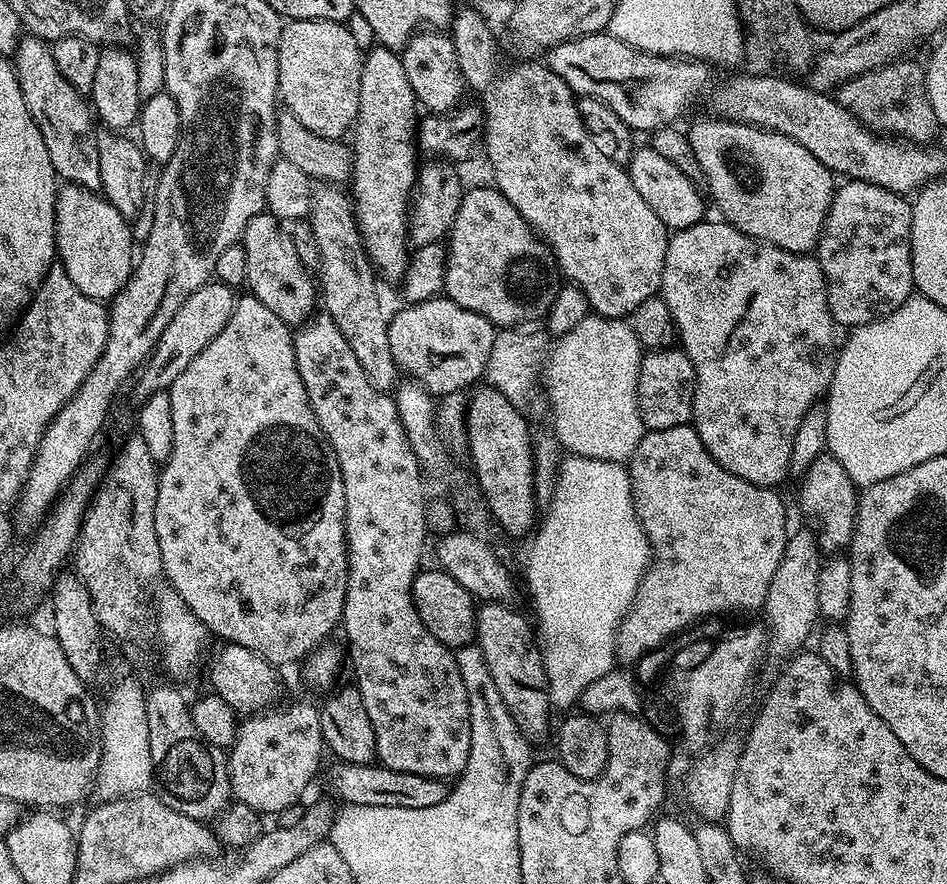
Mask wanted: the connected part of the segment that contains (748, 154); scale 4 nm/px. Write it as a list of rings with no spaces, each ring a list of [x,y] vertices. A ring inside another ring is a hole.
[[[707,119],[694,121],[692,129],[687,129],[686,135],[694,150],[694,158],[698,158],[698,166],[702,166],[703,183],[708,184],[711,203],[713,200],[720,207],[720,212],[724,215],[721,217],[739,232],[744,232],[755,240],[763,240],[765,244],[773,244],[787,252],[811,253],[820,242],[820,232],[832,205],[833,173],[829,172],[825,164],[818,162],[818,158],[814,158],[814,154],[806,150],[806,146],[782,134],[749,124],[734,124],[730,120]]]

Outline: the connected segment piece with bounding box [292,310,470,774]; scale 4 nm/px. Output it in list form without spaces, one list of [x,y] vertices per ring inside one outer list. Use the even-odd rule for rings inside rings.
[[[320,310],[308,317],[303,324],[295,329],[294,339],[292,341],[294,346],[294,358],[296,359],[296,369],[302,378],[302,386],[306,386],[306,394],[310,406],[314,410],[314,414],[318,418],[318,426],[322,426],[324,437],[330,442],[330,446],[336,451],[338,458],[338,466],[342,470],[342,482],[346,490],[346,518],[344,519],[344,529],[346,530],[346,542],[348,543],[348,585],[346,586],[346,594],[344,595],[344,615],[342,617],[342,632],[344,628],[344,636],[348,639],[348,652],[352,655],[352,664],[356,667],[356,680],[354,686],[362,694],[362,702],[366,705],[366,714],[370,714],[370,726],[374,726],[374,742],[376,743],[376,760],[383,764],[385,768],[390,770],[402,770],[403,772],[413,772],[414,774],[445,774],[444,772],[453,772],[459,774],[463,772],[466,762],[470,758],[470,706],[468,705],[468,695],[466,694],[466,686],[462,686],[462,674],[458,674],[458,666],[456,665],[456,657],[453,649],[447,648],[442,642],[438,642],[438,638],[434,638],[434,634],[430,634],[430,630],[426,630],[426,626],[422,622],[422,618],[418,614],[418,610],[412,601],[412,587],[414,586],[414,578],[416,573],[421,571],[422,563],[420,559],[424,556],[424,531],[429,531],[430,516],[426,511],[426,504],[424,508],[424,478],[425,473],[422,471],[419,458],[416,457],[411,444],[408,441],[406,430],[399,418],[398,406],[395,399],[387,391],[380,391],[375,388],[370,382],[370,378],[366,378],[366,370],[362,370],[361,364],[358,363],[358,358],[354,358],[354,350],[350,350],[350,342],[346,342],[346,338],[342,338],[342,330],[338,330],[338,326],[334,322],[334,318],[330,318],[330,314],[326,311]]]

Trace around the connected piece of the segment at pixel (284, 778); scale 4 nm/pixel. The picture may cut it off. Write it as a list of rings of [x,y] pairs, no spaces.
[[[288,704],[285,708],[261,711],[259,714],[252,714],[248,720],[239,725],[236,729],[236,740],[232,743],[227,753],[228,773],[232,783],[233,797],[239,803],[250,806],[255,812],[261,814],[278,814],[286,810],[286,806],[301,803],[304,791],[308,783],[316,776],[320,768],[320,755],[326,752],[322,726],[320,725],[320,709],[312,704]]]

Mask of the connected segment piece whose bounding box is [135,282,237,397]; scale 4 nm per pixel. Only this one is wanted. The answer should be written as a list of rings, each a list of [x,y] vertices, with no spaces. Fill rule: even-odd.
[[[209,282],[194,290],[194,294],[190,294],[190,298],[186,298],[186,302],[178,306],[166,330],[162,330],[160,341],[156,343],[146,367],[139,373],[140,381],[139,376],[135,381],[141,397],[151,396],[154,392],[167,389],[172,380],[178,378],[178,374],[182,374],[182,370],[190,366],[192,359],[224,329],[226,322],[230,322],[230,314],[237,302],[237,297],[232,296],[232,292],[233,289],[227,284]]]

